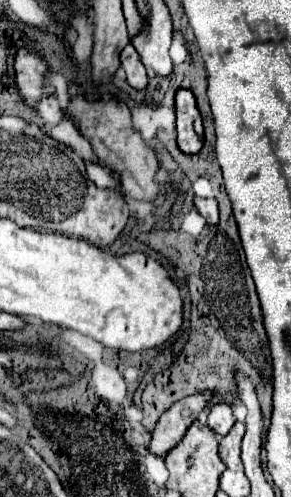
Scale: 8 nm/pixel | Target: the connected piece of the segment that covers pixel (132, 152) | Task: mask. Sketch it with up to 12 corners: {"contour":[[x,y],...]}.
{"contour":[[70,87],[94,153],[124,195],[154,201],[158,159],[116,99],[86,101]]}

